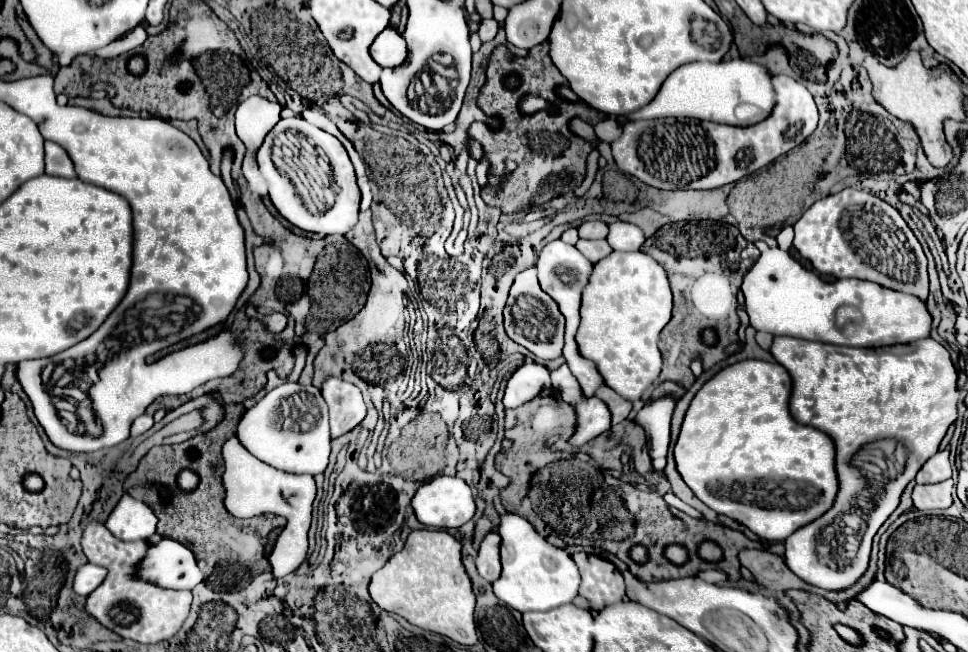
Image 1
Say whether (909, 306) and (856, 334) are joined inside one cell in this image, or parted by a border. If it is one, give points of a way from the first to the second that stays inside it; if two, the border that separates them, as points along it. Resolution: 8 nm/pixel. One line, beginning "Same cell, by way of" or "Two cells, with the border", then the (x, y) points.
Same cell, by way of (881, 311)

